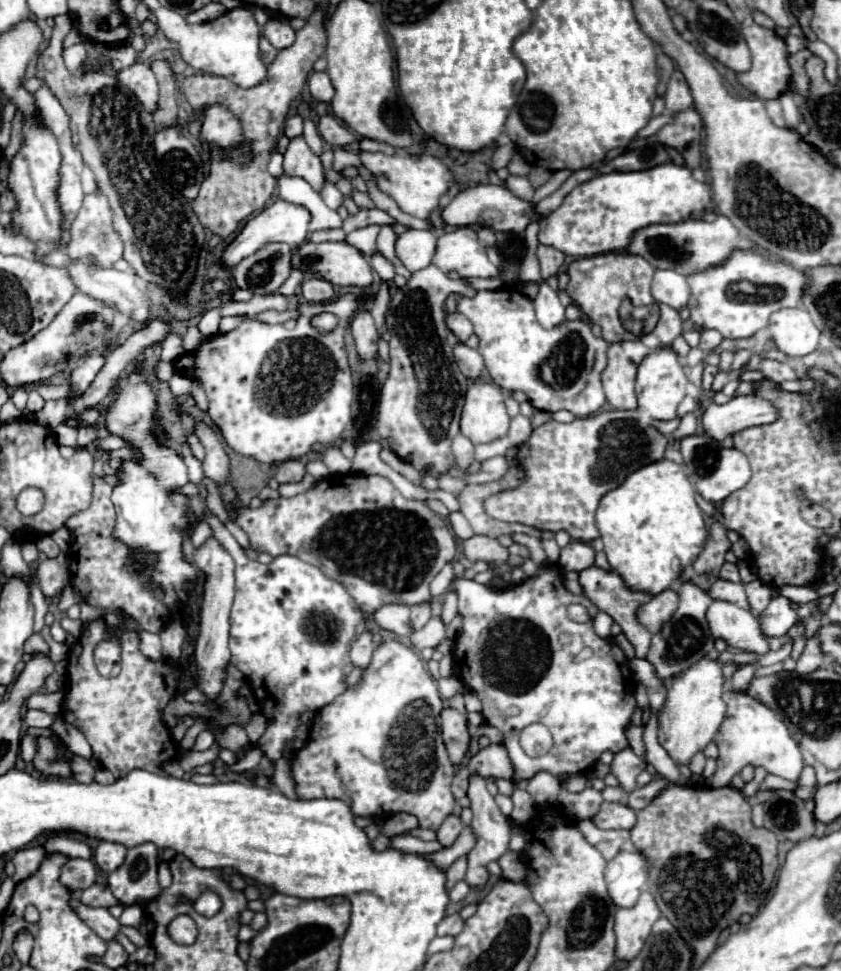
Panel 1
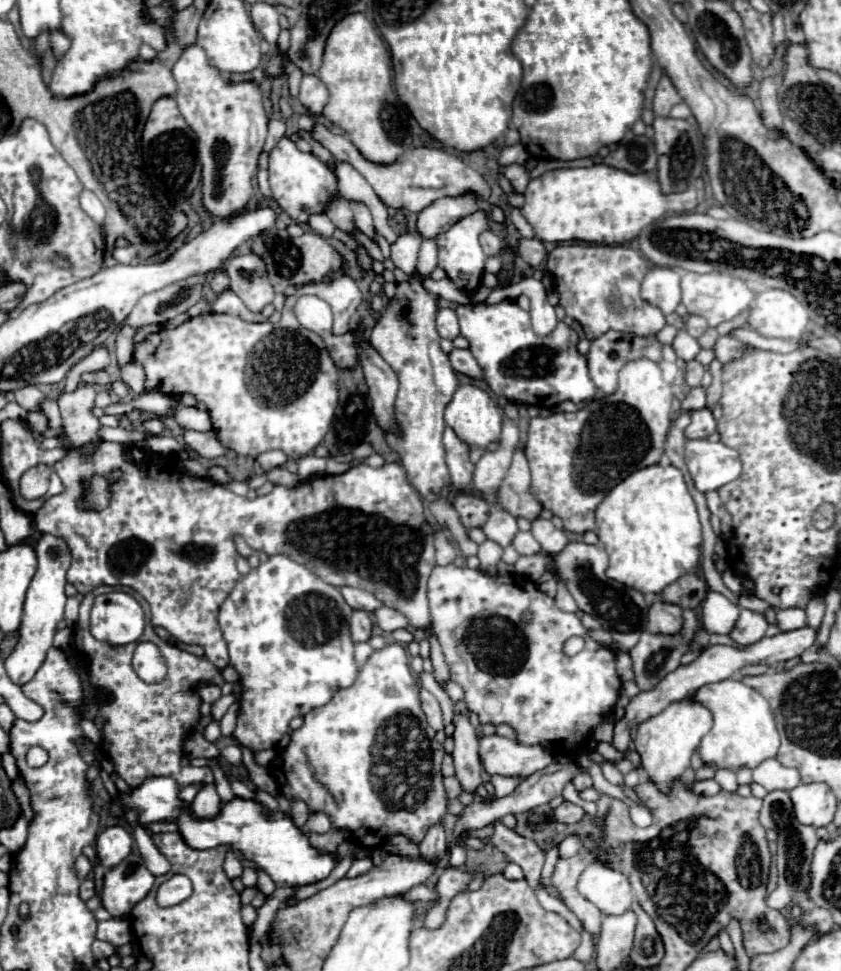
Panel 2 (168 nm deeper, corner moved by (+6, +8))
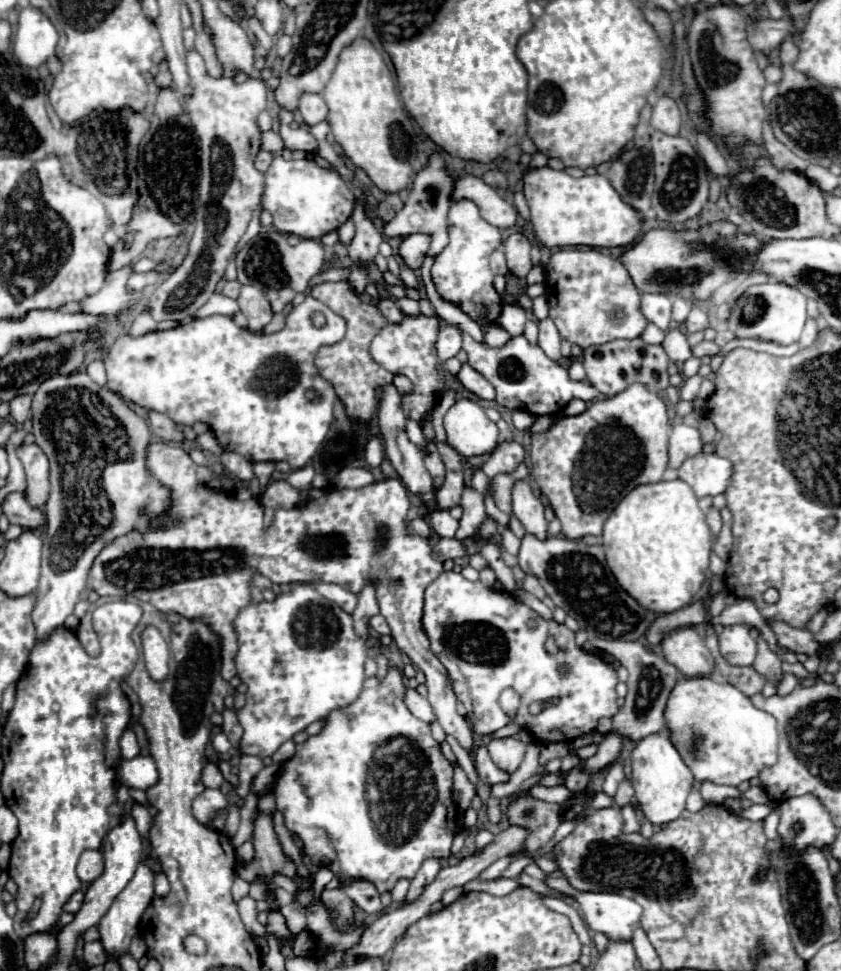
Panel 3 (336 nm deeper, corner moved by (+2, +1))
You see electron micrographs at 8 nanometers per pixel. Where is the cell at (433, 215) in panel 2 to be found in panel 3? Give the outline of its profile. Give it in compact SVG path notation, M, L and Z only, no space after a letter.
M409 234L399 246L399 256L405 260L409 268L419 268L425 260L429 244L431 244L429 234Z

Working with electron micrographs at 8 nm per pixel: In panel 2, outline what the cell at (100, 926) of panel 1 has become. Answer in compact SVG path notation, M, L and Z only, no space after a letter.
M109 919L97 925L97 939L113 943L113 947L121 947L133 939L133 931L131 931L129 921Z

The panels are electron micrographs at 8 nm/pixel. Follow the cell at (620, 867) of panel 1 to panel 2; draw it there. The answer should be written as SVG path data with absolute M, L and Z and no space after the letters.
M591 863L583 873L581 873L581 879L577 883L577 891L589 899L603 915L621 915L625 911L629 911L631 903L633 903L633 891L631 891L631 885L629 885L629 879L627 877L621 877L619 871L615 869L609 869L609 867L603 867L601 863Z

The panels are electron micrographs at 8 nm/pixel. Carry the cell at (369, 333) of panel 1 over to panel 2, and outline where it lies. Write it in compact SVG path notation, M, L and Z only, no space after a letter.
M361 343L361 347L363 351L359 363L363 367L365 381L369 387L371 409L377 419L377 425L385 433L389 431L389 427L393 427L393 403L399 387L397 375L369 343Z

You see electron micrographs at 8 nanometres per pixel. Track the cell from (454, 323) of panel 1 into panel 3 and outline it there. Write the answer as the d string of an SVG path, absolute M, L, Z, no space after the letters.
M443 326L439 330L439 338L437 338L437 354L439 360L449 360L453 356L457 356L457 352L461 350L461 330L457 326Z

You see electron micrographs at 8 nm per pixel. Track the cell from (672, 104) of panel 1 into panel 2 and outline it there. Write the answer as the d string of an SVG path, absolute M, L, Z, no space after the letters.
M663 75L657 89L655 89L655 97L653 97L655 117L667 117L671 107L677 103L681 103L681 97L679 97L677 89L671 85L671 79L667 75Z

